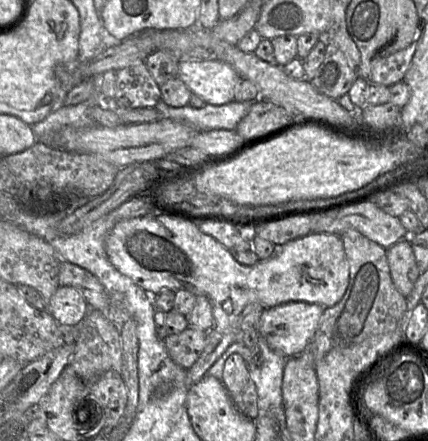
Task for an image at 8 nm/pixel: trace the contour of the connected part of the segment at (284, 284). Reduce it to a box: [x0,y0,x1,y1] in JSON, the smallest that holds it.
[106,212,350,330]

